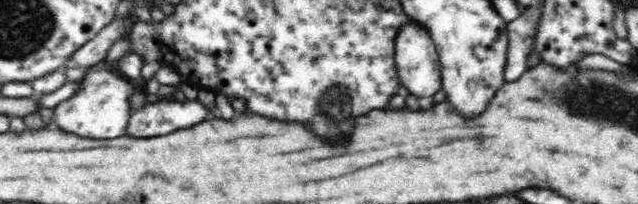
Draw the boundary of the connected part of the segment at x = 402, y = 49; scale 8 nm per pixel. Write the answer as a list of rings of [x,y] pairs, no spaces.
[[[410,20],[401,32],[397,32],[394,59],[400,84],[407,94],[413,94],[419,98],[431,98],[433,94],[439,92],[439,88],[442,87],[439,55],[433,39],[421,25]]]

